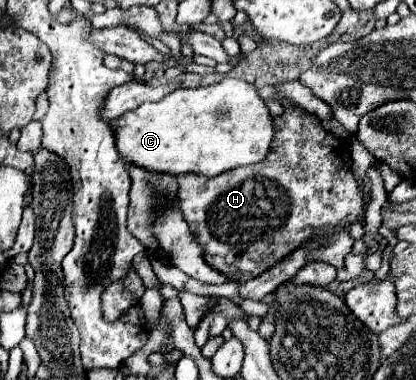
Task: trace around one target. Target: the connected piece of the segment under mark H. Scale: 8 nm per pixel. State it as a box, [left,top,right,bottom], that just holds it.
[178,105,366,281]

